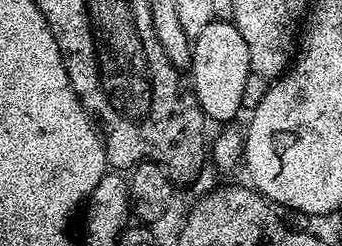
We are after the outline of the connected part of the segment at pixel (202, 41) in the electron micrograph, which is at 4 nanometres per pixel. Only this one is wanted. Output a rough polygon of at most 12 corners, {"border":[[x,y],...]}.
{"border":[[233,22],[192,38],[192,93],[211,123],[243,113],[248,44]]}

